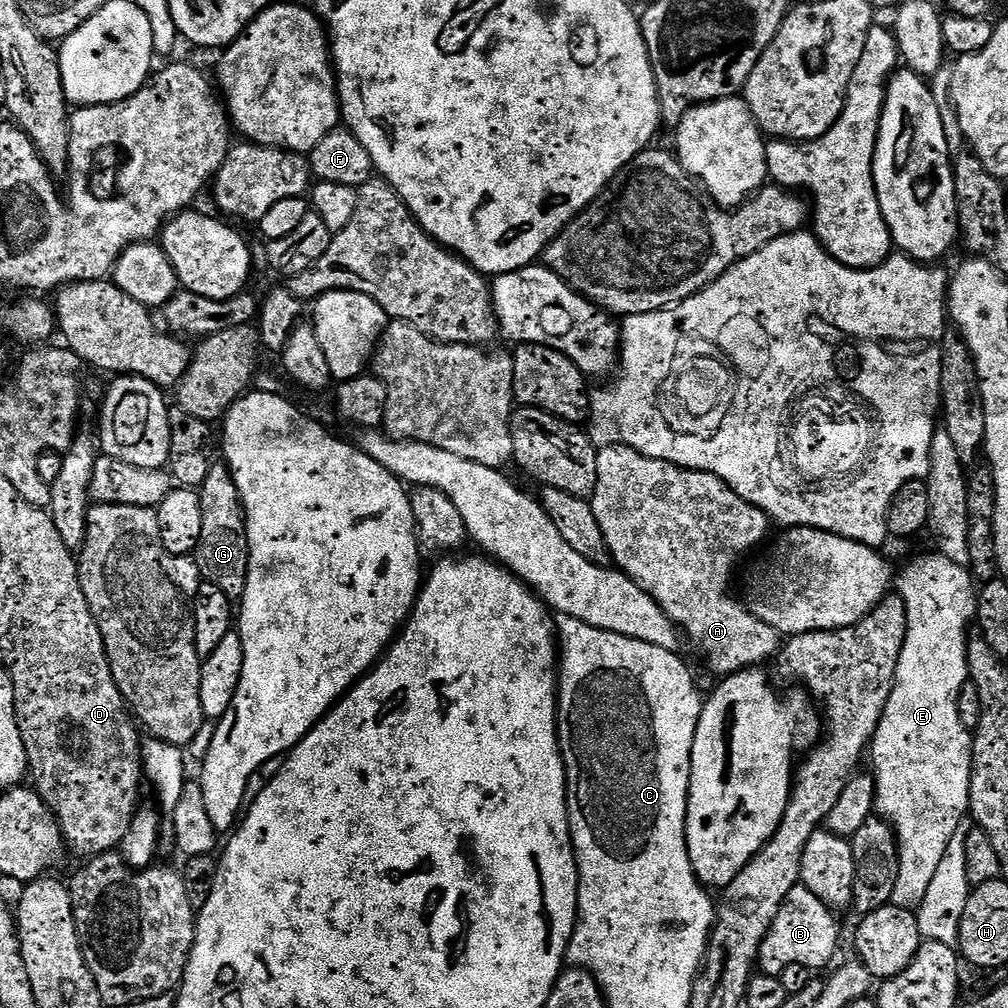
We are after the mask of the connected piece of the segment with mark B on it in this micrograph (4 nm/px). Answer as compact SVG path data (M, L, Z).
M797 886L786 894L786 902L782 902L782 910L778 910L778 918L774 918L774 926L770 926L770 934L760 947L758 968L765 976L781 976L786 966L806 966L811 970L824 968L836 956L836 947L840 944L840 924L836 921L837 913L827 908L810 890Z

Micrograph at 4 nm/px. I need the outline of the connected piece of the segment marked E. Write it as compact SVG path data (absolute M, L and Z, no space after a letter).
M931 554L925 558L921 564L912 564L904 572L904 577L900 580L899 595L904 597L906 606L906 618L908 619L908 629L906 630L906 642L902 646L902 658L898 658L898 670L896 671L896 681L894 690L890 694L890 702L886 702L886 710L882 714L882 722L874 734L870 745L870 760L876 767L874 779L876 782L876 807L875 811L883 819L892 825L893 832L896 833L896 841L900 847L900 865L898 866L898 882L894 885L891 905L894 907L909 908L915 910L919 908L922 898L926 898L926 889L930 887L930 882L934 879L934 874L938 871L942 857L950 846L950 842L961 831L960 823L968 812L968 799L970 798L970 782L972 781L972 737L973 733L962 726L958 718L958 694L962 686L969 683L968 663L966 662L966 646L968 645L968 633L974 624L976 614L976 597L978 595L977 585L974 577L968 568L958 566L958 562L950 562L950 558L939 554Z

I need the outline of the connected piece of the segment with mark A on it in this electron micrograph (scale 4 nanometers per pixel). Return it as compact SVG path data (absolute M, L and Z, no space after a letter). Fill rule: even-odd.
M610 444L601 447L597 451L598 458L598 482L594 486L590 497L590 503L594 510L594 518L598 518L598 527L602 530L602 538L606 540L608 553L612 555L612 563L619 571L628 576L636 585L644 590L658 604L677 629L704 655L704 660L717 672L717 677L723 678L732 675L746 668L754 668L763 665L763 660L771 661L779 653L782 647L782 637L780 633L775 632L766 622L762 622L754 615L751 610L743 603L740 604L732 597L732 571L740 564L740 559L751 550L755 544L760 544L768 536L768 527L770 521L768 516L758 510L758 506L748 504L739 494L728 484L723 484L714 474L709 472L699 472L693 468L679 468L676 464L662 462L654 458L646 458L638 454L638 450L628 448L625 444Z

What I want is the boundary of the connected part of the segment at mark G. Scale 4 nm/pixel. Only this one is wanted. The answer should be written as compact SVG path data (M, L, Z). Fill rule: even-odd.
M213 463L206 482L202 482L198 491L202 502L202 538L194 559L200 579L205 584L218 586L228 600L238 602L244 597L248 577L248 524L244 520L244 503L240 501L238 486L227 464Z

